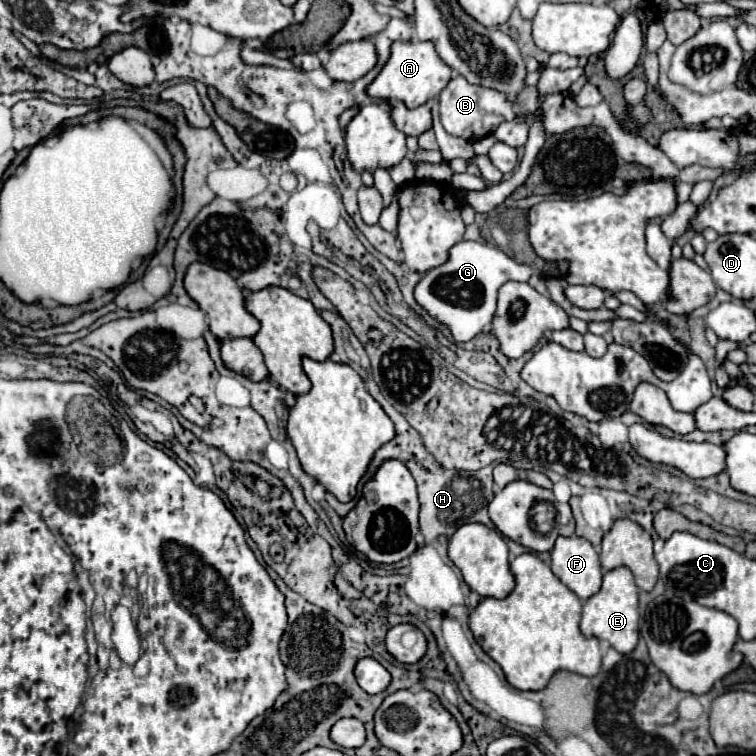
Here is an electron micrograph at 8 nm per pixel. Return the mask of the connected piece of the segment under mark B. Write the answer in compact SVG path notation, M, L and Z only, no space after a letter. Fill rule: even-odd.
M461 75L453 77L439 95L439 117L445 131L453 137L461 137L471 143L483 139L485 135L491 135L499 123L511 121L517 111L531 117L537 111L537 107L539 107L539 101L537 101L537 91L533 87L525 87L521 97L515 103L509 103L503 93L497 93L495 89L471 85Z

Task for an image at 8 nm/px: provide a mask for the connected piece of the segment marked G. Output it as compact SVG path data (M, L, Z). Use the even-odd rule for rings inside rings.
M459 241L443 265L429 269L415 285L415 301L441 325L449 327L455 343L471 341L491 325L497 291L505 281L529 281L531 267L515 263L501 249L481 241Z

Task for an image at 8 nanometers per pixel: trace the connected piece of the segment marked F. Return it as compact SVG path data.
M559 537L551 551L551 569L581 601L601 589L603 569L593 545L581 537Z

